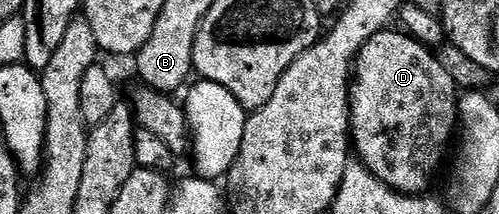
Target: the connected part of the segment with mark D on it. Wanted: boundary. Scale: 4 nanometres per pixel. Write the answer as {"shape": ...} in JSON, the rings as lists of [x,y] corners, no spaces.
{"shape":[[[389,28],[371,38],[360,49],[360,56],[354,63],[354,77],[350,83],[350,142],[355,157],[373,176],[382,180],[382,184],[399,194],[420,196],[431,191],[428,189],[444,158],[444,149],[453,145],[458,130],[458,87],[429,47],[416,42],[407,32],[397,30]]]}

